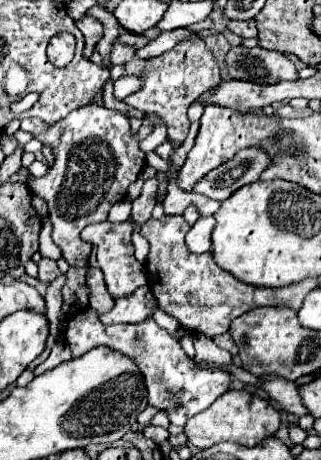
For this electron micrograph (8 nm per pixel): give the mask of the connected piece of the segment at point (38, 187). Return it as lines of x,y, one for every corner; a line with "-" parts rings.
98,104
78,108
54,124
38,118
24,118
20,128
34,134
34,138
38,138
44,146
50,146
56,156
52,170
48,170
46,176
36,178
30,188
48,204
48,214
54,226
52,240
62,250
66,262
70,266
86,268
92,246
82,242
80,232
88,224
104,222
110,206
126,198
128,186
138,178
146,164
146,154
140,150
140,140
152,128
144,124
134,134
128,118
122,112

